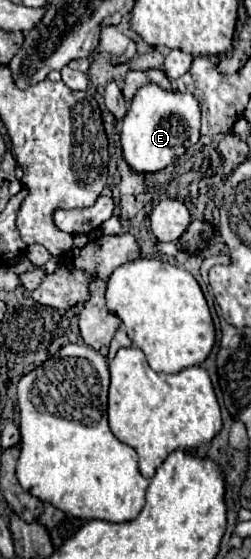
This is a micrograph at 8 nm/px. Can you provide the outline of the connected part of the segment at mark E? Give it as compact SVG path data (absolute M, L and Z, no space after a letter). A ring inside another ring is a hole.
M154 83L142 87L120 127L122 157L134 173L158 173L190 149L200 137L200 105L190 93L164 91Z

